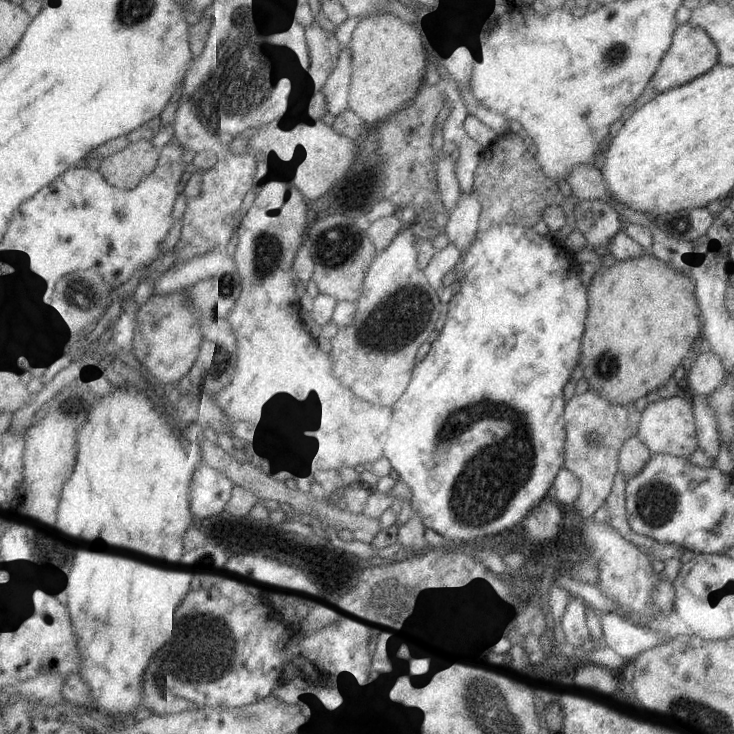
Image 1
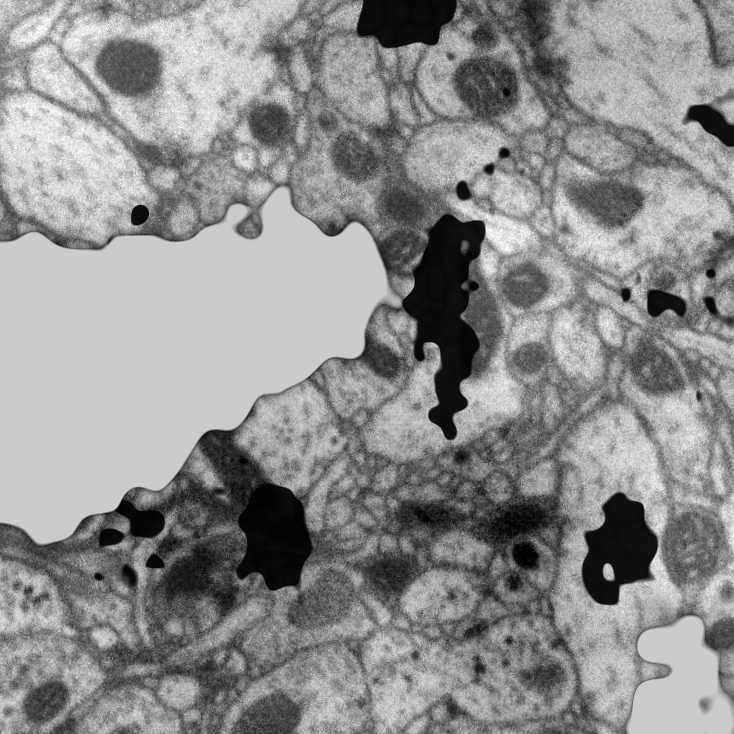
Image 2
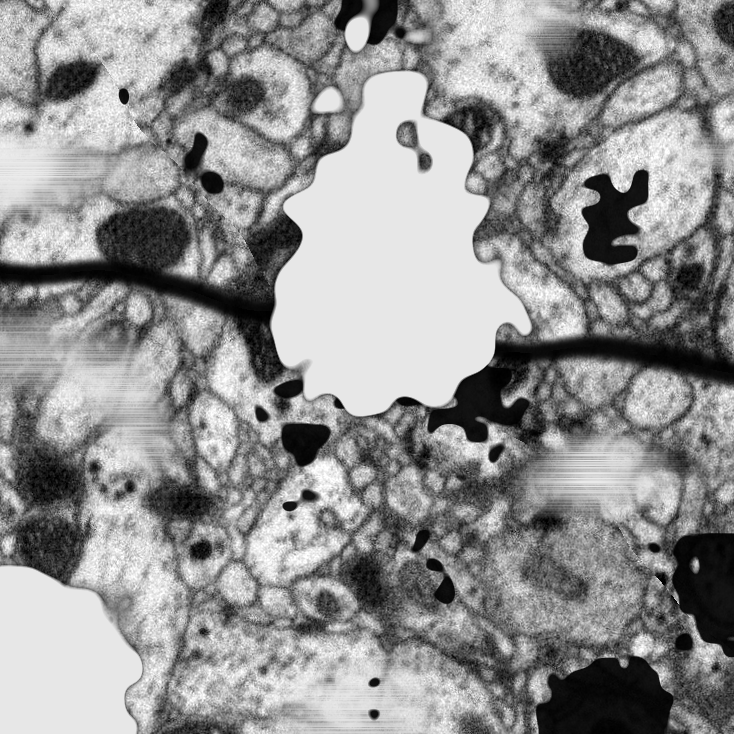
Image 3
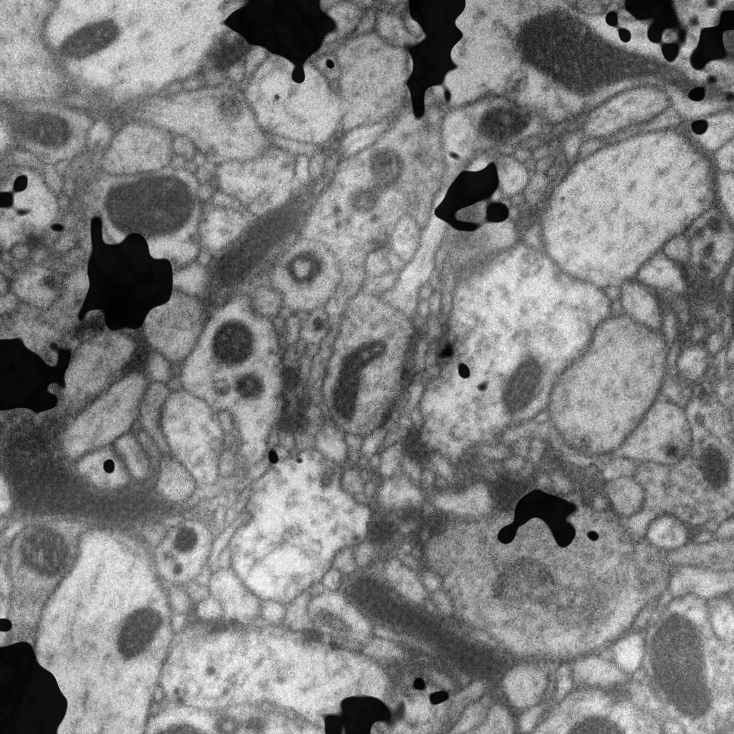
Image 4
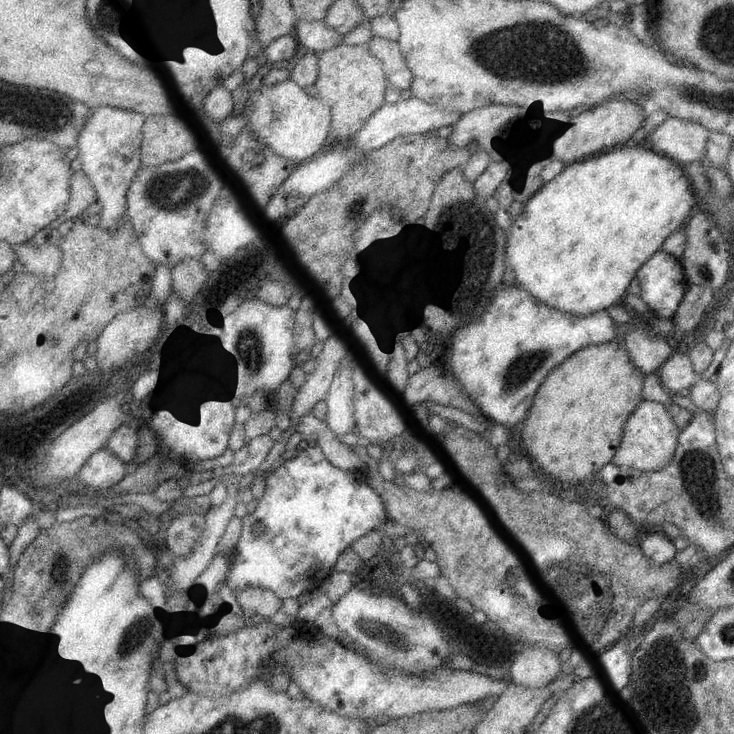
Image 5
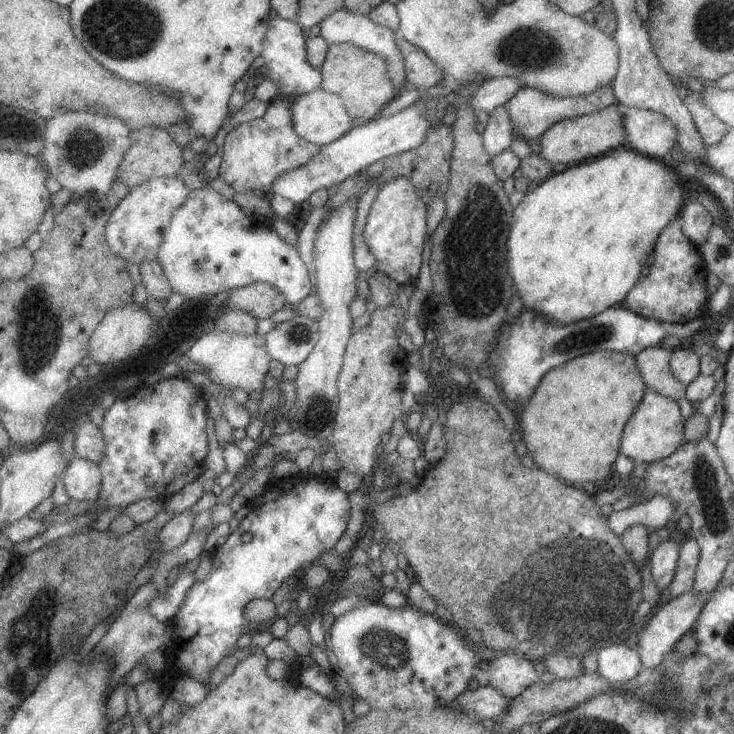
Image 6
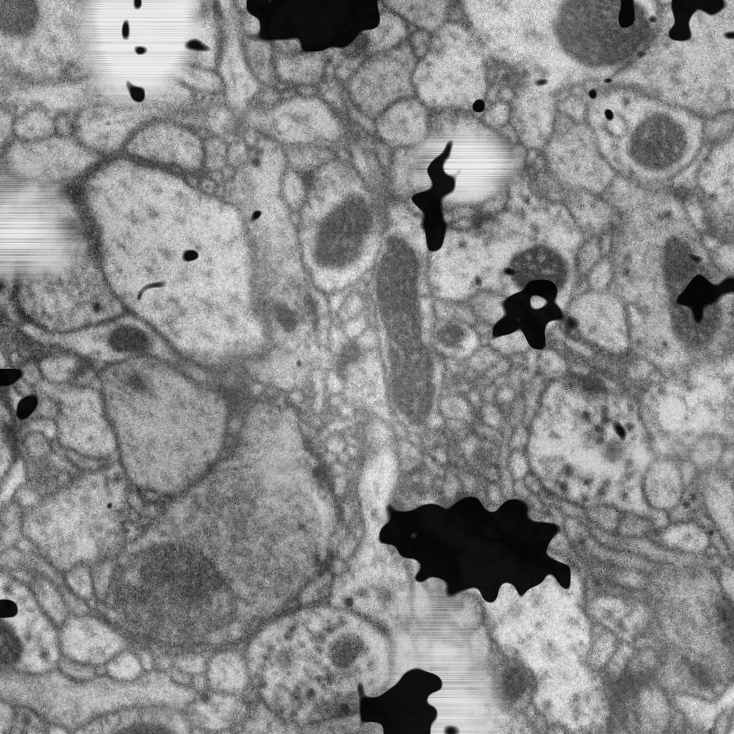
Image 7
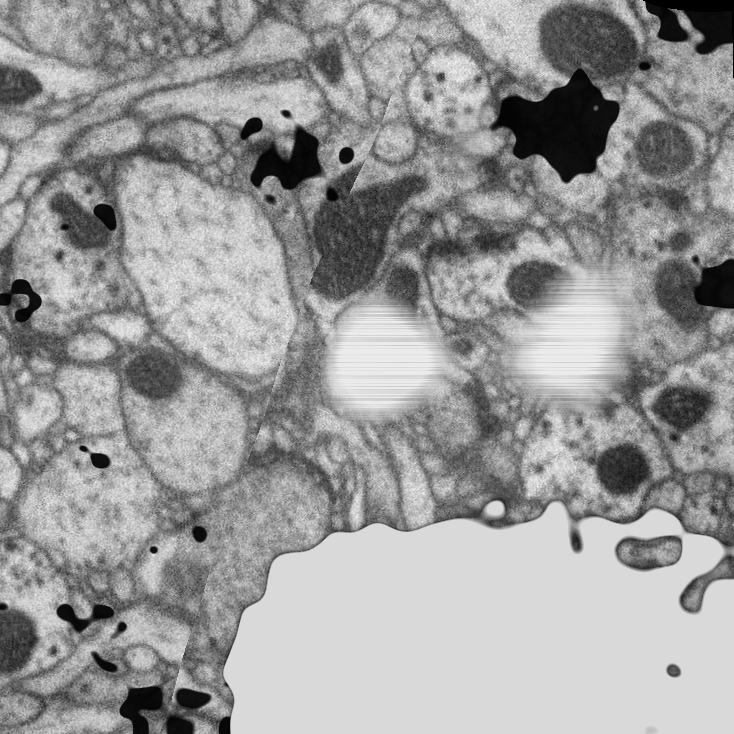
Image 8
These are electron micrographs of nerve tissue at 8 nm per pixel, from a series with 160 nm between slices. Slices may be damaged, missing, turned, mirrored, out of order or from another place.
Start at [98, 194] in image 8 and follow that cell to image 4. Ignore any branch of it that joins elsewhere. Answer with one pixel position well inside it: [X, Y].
[658, 272]

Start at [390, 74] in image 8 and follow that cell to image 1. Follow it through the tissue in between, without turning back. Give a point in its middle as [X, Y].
[388, 64]

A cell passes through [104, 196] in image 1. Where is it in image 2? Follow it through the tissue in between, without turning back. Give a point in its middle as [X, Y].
[662, 212]

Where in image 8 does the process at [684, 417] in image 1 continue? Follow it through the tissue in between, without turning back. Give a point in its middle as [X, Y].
[92, 393]

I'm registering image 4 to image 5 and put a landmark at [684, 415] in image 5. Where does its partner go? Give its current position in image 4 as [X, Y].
[694, 408]

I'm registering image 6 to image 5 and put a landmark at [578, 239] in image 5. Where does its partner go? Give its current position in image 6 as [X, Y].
[591, 230]

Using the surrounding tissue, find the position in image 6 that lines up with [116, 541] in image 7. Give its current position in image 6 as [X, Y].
[617, 541]

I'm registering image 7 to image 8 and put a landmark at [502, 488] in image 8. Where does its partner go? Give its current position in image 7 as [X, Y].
[508, 473]

